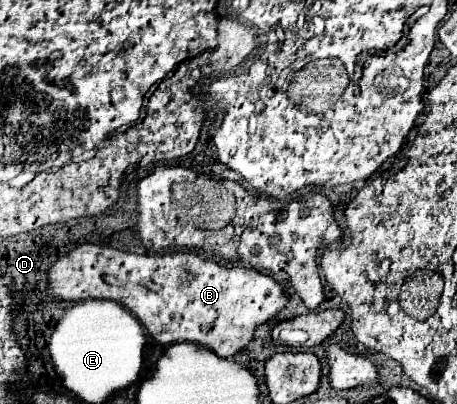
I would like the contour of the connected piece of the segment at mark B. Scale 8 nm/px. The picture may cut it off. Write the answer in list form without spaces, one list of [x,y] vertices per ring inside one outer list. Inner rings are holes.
[[[86,243],[60,257],[50,267],[48,277],[48,293],[54,297],[64,301],[116,301],[144,325],[156,343],[194,341],[222,357],[242,351],[254,339],[254,331],[274,321],[288,303],[284,289],[272,277],[254,269],[226,269],[194,253],[136,255]]]

